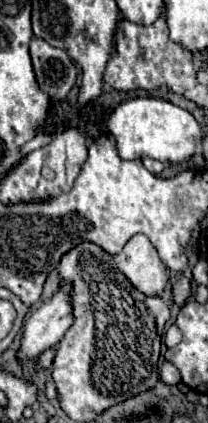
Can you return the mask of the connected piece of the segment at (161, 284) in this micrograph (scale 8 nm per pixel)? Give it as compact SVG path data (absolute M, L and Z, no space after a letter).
M134 235L126 247L114 255L114 261L138 291L146 295L160 295L164 291L168 269L146 235Z

